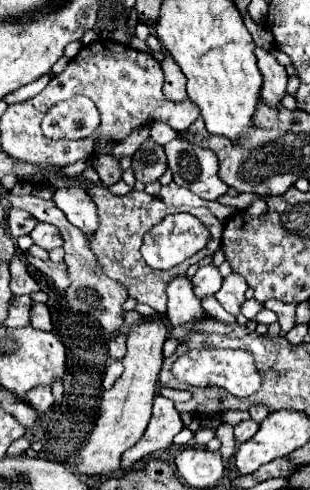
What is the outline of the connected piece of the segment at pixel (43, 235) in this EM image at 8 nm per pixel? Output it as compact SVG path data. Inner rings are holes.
M36 226L30 232L30 238L34 240L36 246L40 246L40 248L44 248L48 252L64 244L64 240L62 240L62 236L60 236L60 232L58 232L56 226Z

